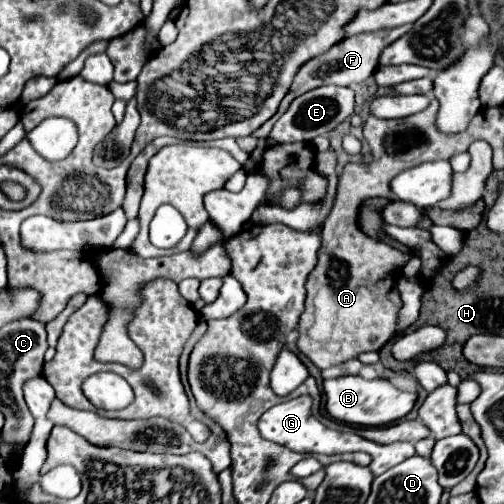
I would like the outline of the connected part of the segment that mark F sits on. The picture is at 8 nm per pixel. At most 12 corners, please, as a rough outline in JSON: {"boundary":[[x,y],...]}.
{"boundary":[[413,28],[351,36],[301,66],[277,114],[267,138],[291,102],[319,86],[367,80],[385,46]]}

